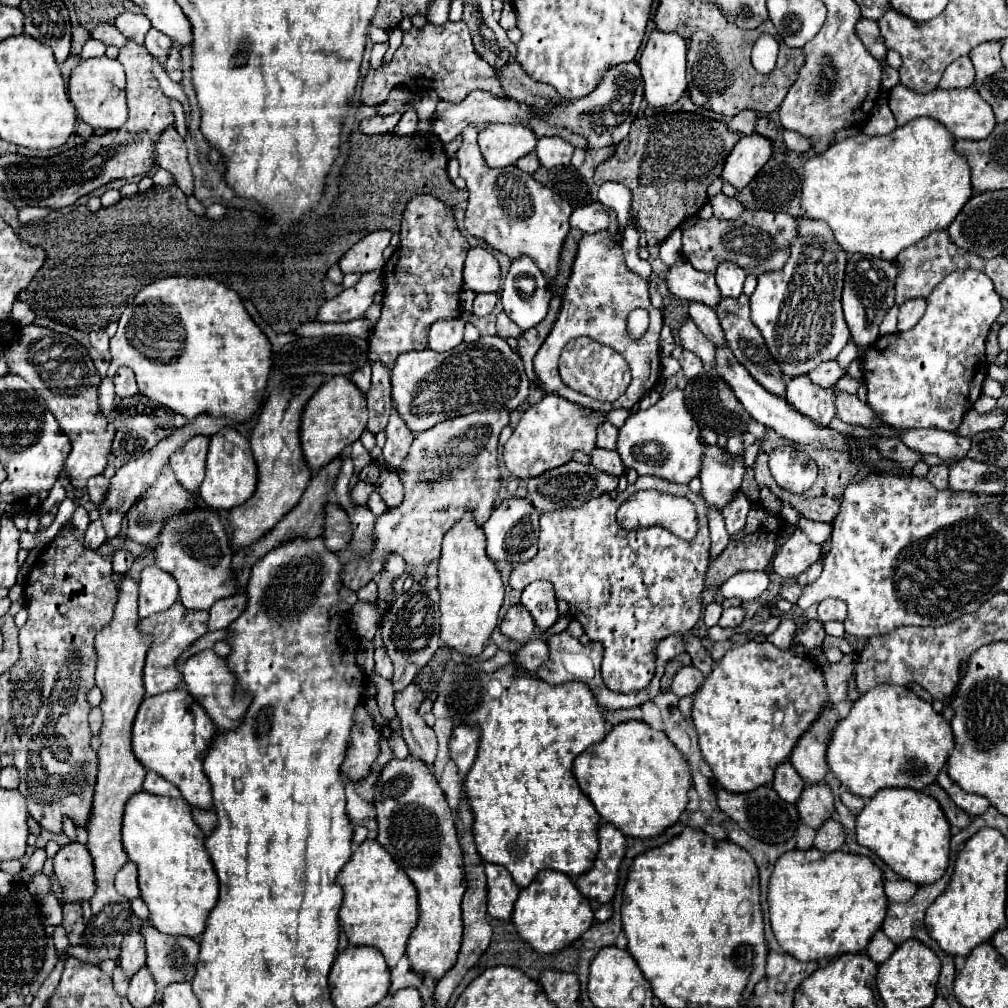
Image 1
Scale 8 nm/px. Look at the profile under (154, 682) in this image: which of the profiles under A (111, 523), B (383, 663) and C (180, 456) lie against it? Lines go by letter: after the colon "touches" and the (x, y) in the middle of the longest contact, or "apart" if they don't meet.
A: apart
B: apart
C: apart

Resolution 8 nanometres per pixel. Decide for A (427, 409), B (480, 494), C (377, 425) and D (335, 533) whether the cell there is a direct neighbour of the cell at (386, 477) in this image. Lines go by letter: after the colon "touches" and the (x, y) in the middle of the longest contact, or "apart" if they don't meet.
A: apart
B: touches (402, 488)
C: apart
D: apart

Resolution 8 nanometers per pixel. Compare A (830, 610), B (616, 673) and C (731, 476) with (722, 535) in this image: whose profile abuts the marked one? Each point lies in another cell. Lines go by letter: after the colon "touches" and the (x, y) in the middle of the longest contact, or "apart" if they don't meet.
A: apart
B: touches (708, 534)
C: touches (715, 508)

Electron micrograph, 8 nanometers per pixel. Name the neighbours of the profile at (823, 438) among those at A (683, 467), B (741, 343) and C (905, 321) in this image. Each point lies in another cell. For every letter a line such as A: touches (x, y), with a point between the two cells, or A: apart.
A: apart
B: touches (750, 374)
C: apart

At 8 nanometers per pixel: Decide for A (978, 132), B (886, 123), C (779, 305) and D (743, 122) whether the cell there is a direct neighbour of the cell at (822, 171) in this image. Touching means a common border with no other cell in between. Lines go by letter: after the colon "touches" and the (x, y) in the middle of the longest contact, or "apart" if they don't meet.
A: touches (935, 120)
B: touches (878, 135)
C: touches (831, 230)
D: apart

